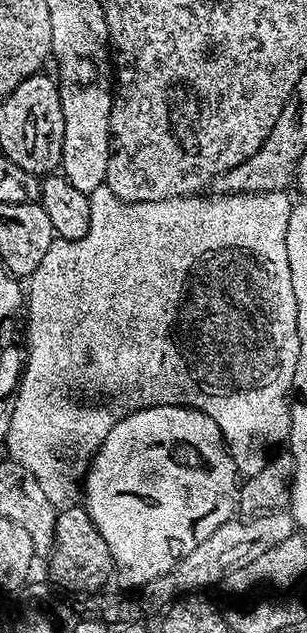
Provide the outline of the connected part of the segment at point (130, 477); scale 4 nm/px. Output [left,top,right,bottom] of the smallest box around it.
[82,406,241,588]

